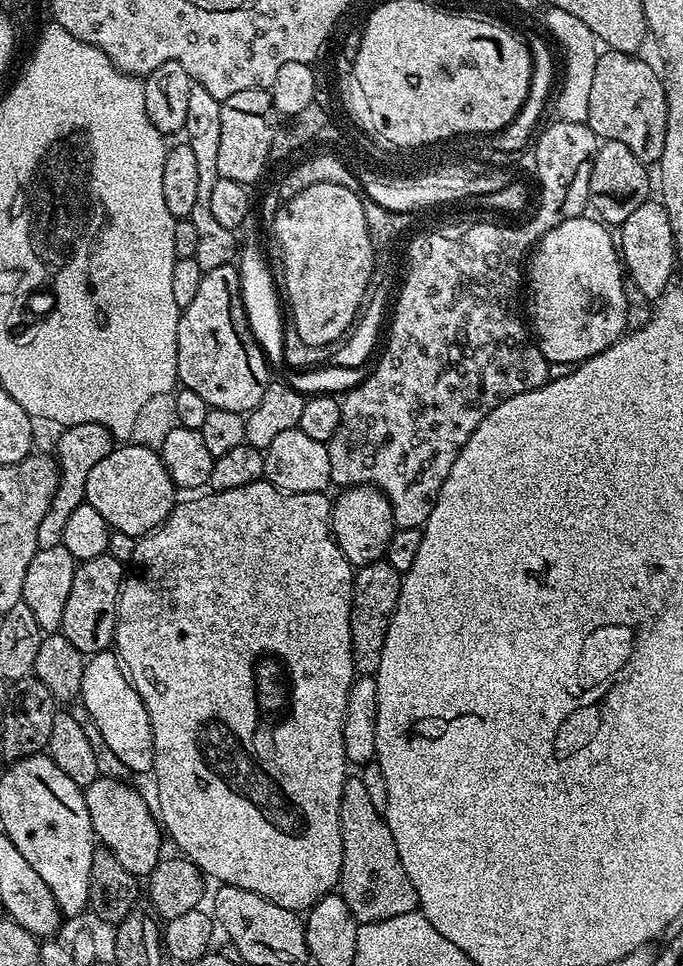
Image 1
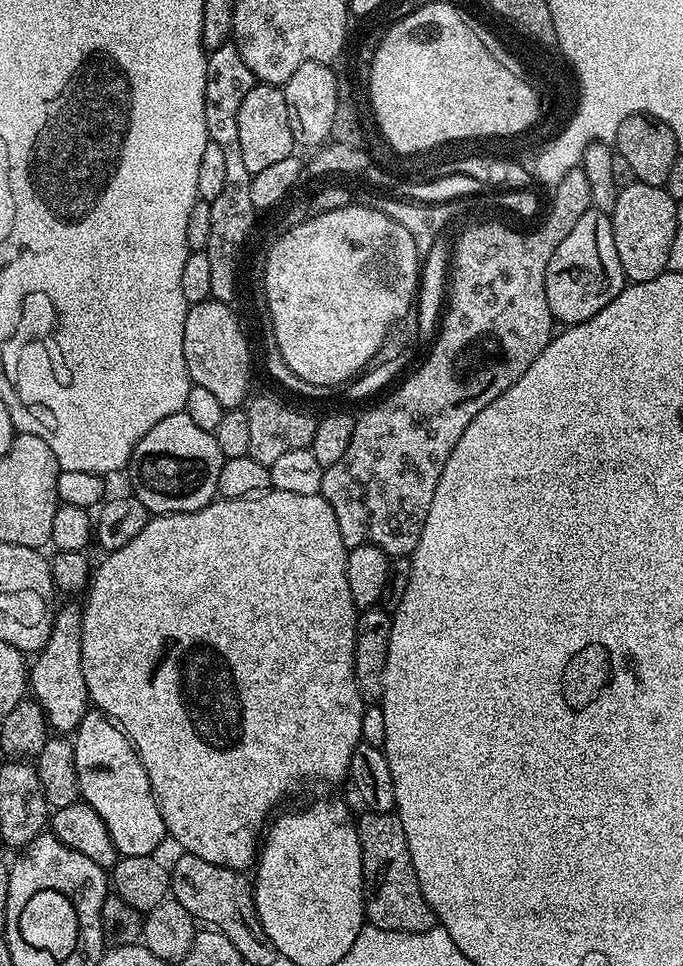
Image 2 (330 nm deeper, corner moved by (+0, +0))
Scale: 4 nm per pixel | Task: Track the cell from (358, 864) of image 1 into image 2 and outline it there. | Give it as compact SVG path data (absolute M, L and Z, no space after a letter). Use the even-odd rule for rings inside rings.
M365 811L364 817L359 817L360 845L364 855L364 879L366 881L366 899L364 914L367 923L374 928L387 932L425 932L436 923L437 918L431 906L420 889L418 878L414 874L414 866L410 858L410 846L406 842L406 830L402 830L400 817L392 812Z

